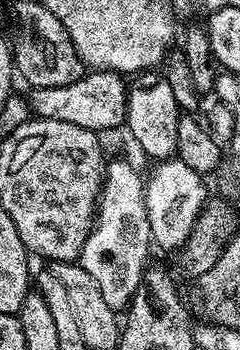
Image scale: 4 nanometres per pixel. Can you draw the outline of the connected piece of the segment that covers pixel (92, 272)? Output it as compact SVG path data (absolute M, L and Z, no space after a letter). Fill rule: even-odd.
M127 162L106 163L103 189L99 192L95 211L95 226L77 259L78 265L83 266L89 276L93 276L97 288L101 288L105 304L109 304L109 308L116 312L126 311L130 306L149 266L147 246L150 247L152 241L145 208L144 181L144 175L139 175Z

